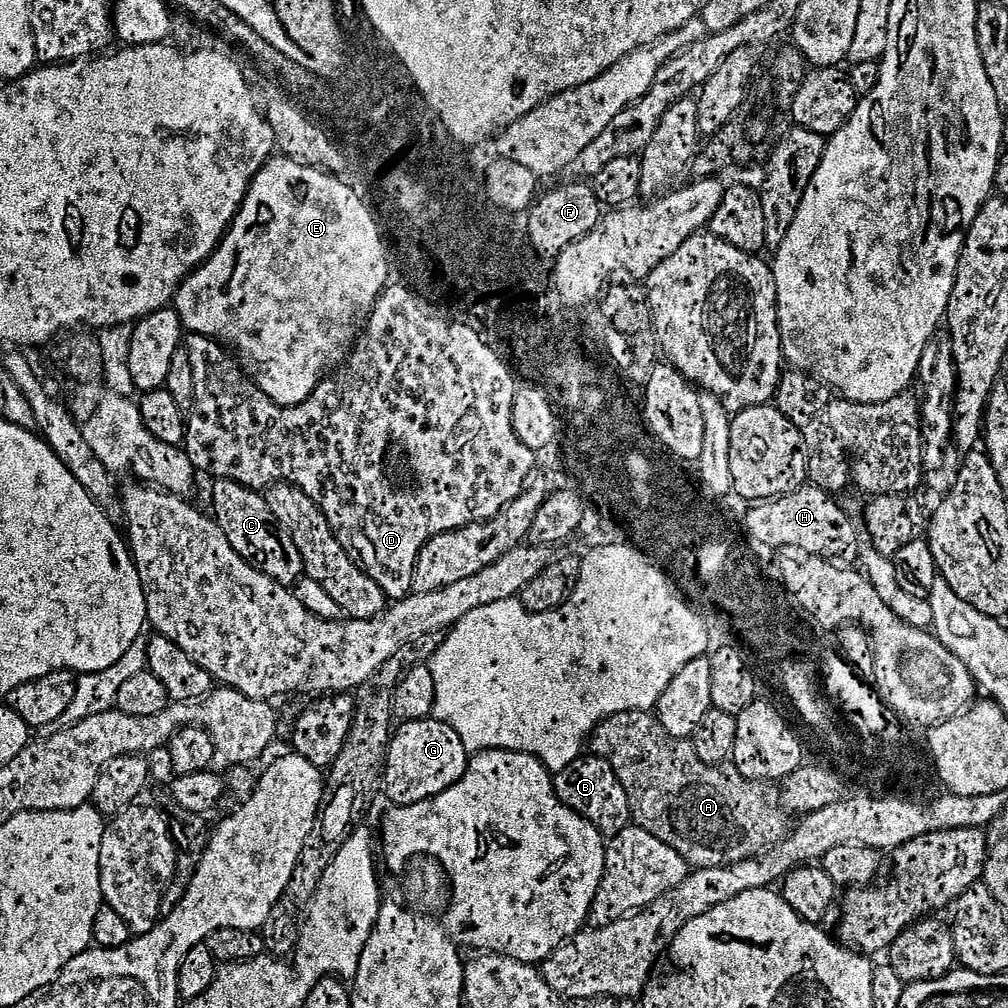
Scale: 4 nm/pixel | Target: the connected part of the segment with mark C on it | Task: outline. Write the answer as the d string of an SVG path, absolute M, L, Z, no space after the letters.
M217 479L212 485L211 515L240 557L279 584L295 586L305 579L302 554L298 554L298 546L294 546L294 538L290 538L282 522L274 518L267 499L236 481Z

